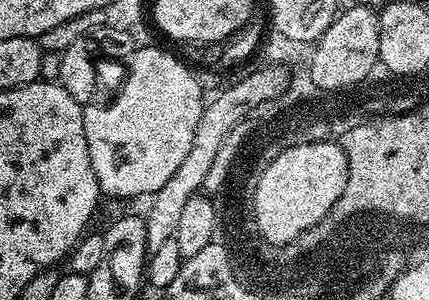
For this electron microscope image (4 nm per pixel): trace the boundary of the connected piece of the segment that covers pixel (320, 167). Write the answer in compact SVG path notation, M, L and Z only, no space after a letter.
M335 141L298 144L274 159L276 166L269 168L269 174L260 181L260 194L256 194L255 202L260 226L283 244L304 232L308 225L317 226L338 196L342 196L348 179L348 157L339 141Z

